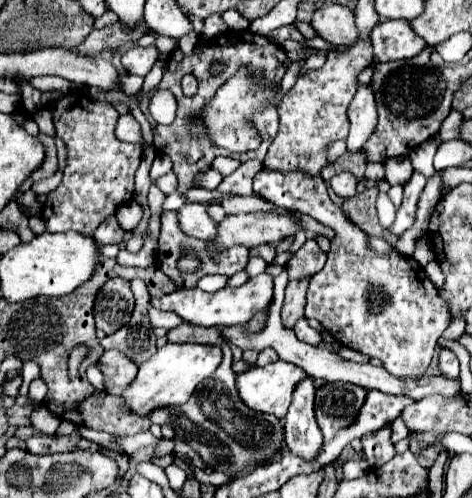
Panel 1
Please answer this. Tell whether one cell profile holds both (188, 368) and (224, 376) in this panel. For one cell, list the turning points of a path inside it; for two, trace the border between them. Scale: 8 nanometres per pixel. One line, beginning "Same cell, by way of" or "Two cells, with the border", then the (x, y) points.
Two cells, with the border (191, 397), (198, 384), (202, 384), (204, 380), (207, 380), (207, 377), (213, 375), (219, 368), (222, 361), (221, 348)

